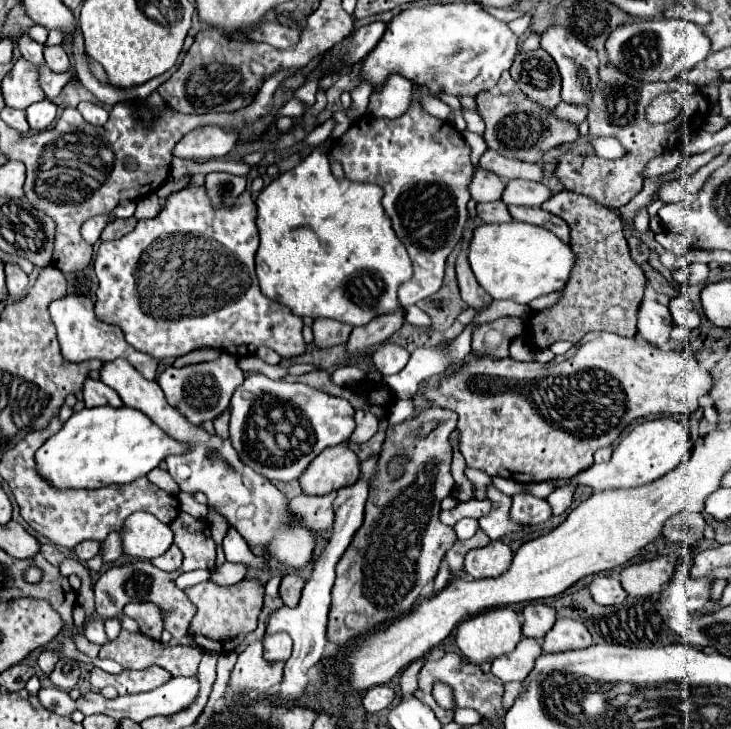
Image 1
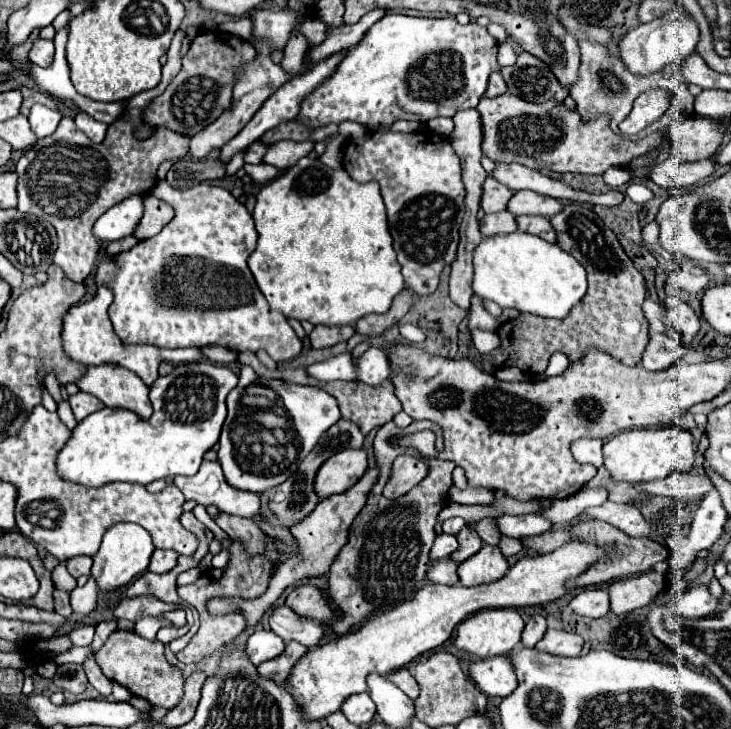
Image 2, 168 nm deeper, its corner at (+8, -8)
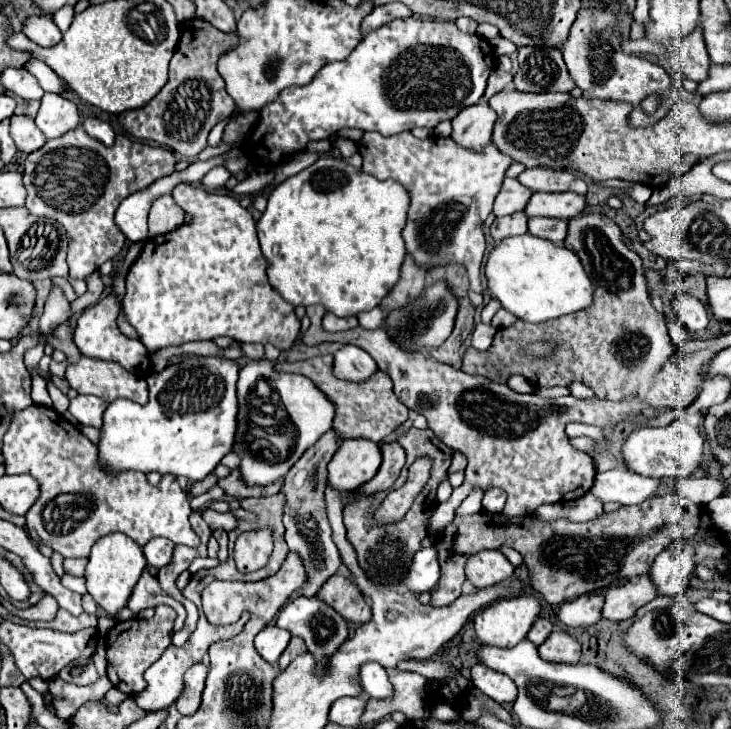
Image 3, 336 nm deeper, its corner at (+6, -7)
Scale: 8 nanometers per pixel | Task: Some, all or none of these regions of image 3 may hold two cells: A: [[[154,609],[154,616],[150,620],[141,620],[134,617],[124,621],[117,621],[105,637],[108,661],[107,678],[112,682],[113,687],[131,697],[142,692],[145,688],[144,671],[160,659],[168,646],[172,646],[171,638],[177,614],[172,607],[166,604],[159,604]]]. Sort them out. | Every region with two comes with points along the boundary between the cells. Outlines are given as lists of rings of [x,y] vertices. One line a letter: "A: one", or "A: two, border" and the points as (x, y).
A: one

